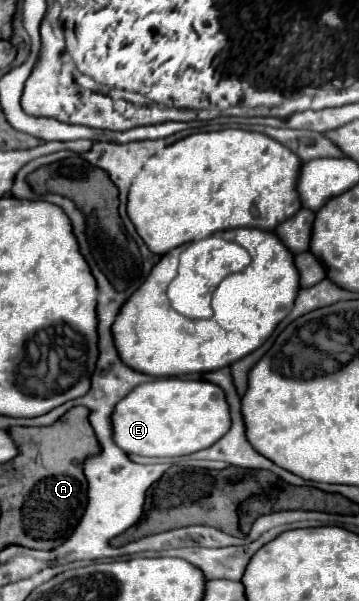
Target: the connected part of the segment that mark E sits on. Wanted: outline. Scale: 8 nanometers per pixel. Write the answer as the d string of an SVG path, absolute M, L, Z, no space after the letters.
M162 378L140 384L118 402L114 416L114 442L126 454L174 458L204 450L230 430L230 408L220 386L208 380Z

